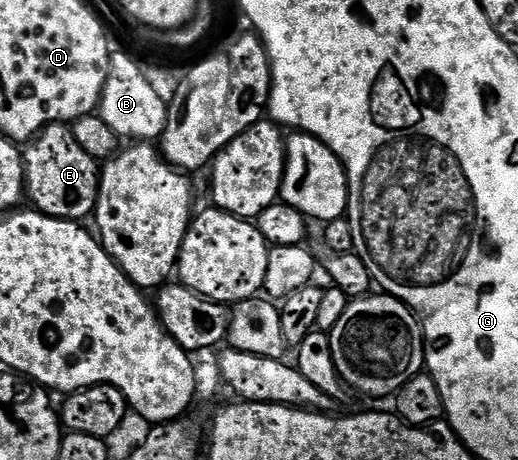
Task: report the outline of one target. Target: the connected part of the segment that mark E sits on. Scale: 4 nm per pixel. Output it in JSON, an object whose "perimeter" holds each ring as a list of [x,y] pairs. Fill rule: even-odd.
{"perimeter":[[[61,122],[45,126],[31,138],[24,150],[26,159],[26,192],[33,209],[69,222],[89,219],[98,207],[99,163],[76,140],[73,129]]]}

